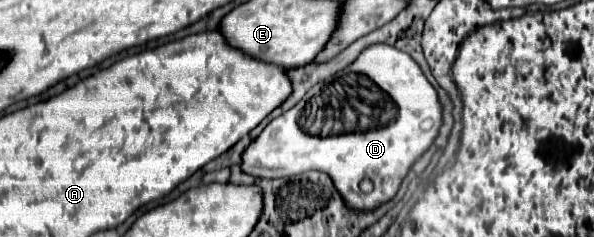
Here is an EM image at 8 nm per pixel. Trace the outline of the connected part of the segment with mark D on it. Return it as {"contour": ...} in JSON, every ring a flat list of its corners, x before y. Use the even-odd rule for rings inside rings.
{"contour":[[373,44,363,50,353,64,315,84,291,110,271,120,259,138,245,150,243,170,263,178,281,178,319,170,331,176,333,186,339,190,343,204,349,210,371,212,395,198,411,166,435,144,441,126,443,106,437,90,427,82,419,64,393,46]]}

